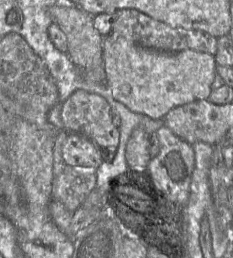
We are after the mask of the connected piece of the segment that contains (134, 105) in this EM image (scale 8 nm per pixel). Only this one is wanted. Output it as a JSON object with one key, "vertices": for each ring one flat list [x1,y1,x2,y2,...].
{"vertices":[[109,34,103,39,103,65,106,73,107,87,113,98,124,104,132,112,143,114,154,120,162,120,173,108,197,100,207,100,216,76,215,56,195,50,164,52,145,48,122,36]]}

